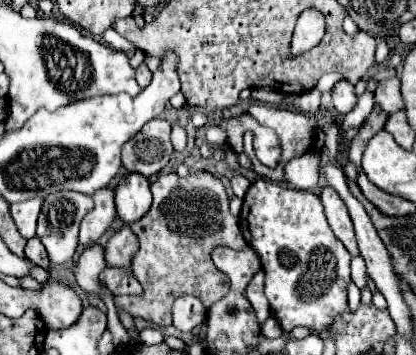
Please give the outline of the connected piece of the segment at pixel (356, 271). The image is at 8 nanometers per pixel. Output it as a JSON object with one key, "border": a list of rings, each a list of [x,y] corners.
{"border":[[[353,256],[351,260],[351,280],[359,290],[367,288],[367,274],[365,274],[365,262],[361,256]]]}

